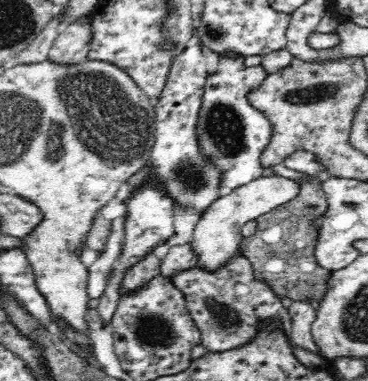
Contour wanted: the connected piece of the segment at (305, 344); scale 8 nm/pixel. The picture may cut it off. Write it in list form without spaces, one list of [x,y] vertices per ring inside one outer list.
[[[293,301],[288,307],[292,321],[293,343],[301,349],[318,352],[313,334],[311,334],[313,321],[315,321],[315,308],[304,301]]]

